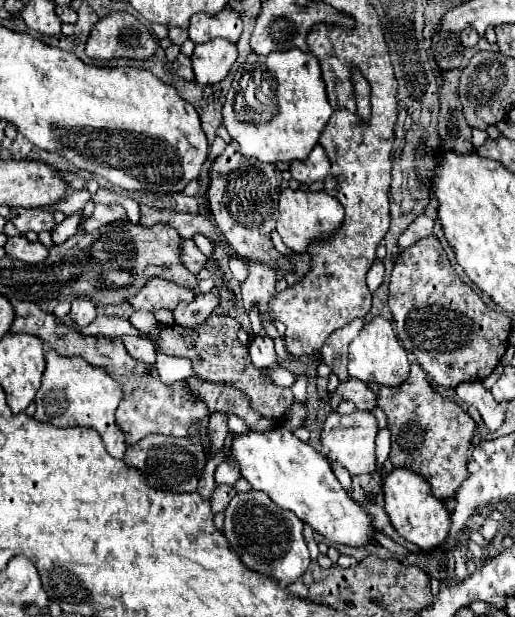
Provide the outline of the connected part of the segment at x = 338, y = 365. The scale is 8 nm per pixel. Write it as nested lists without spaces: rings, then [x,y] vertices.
[[[353,320],[347,326],[335,330],[321,348],[323,362],[333,370],[333,374],[339,376],[341,382],[347,382],[351,378],[347,372],[347,346],[361,332],[361,328],[363,320]]]

